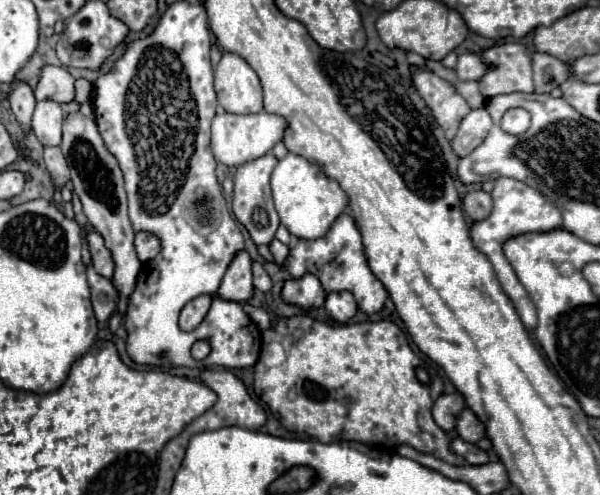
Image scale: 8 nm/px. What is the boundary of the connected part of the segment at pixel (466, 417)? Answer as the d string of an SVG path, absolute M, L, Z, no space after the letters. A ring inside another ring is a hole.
M468 407L462 409L462 413L458 415L456 431L468 443L478 443L484 437L484 425L478 421L478 417Z

